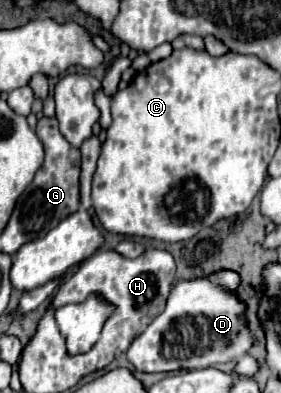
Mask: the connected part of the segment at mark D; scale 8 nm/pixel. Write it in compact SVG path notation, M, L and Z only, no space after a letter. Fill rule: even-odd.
M230 270L216 272L210 278L178 282L168 296L166 310L128 348L128 362L138 372L172 372L238 360L252 346L244 328L244 304L236 298L238 284L240 276Z

